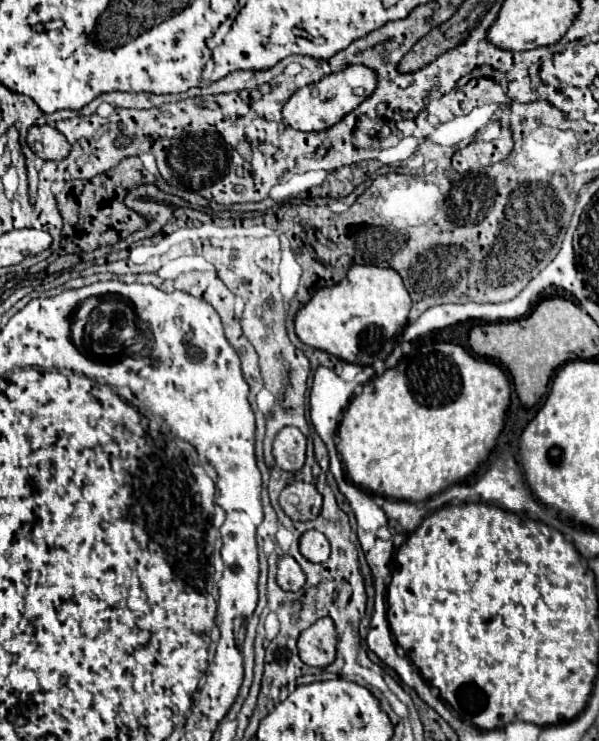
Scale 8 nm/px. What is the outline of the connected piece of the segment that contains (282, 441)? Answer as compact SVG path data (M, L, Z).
M282 428L272 444L272 454L276 460L276 466L280 470L288 470L288 472L298 472L304 466L304 454L306 454L306 438L304 434L294 428Z

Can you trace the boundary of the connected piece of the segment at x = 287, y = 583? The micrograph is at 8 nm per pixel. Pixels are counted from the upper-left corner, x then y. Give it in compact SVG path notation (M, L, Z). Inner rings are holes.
M282 556L280 562L278 562L278 586L282 590L300 590L306 582L304 578L304 572L300 568L300 564L292 558L292 556Z

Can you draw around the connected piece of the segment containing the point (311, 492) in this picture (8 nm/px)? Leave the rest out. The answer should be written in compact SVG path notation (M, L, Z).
M292 482L280 492L280 508L292 520L314 520L322 508L322 496L314 484Z

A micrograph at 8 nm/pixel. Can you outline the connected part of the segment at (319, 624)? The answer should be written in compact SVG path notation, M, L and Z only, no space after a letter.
M320 618L298 638L300 660L308 666L324 668L336 658L336 628L332 618Z

